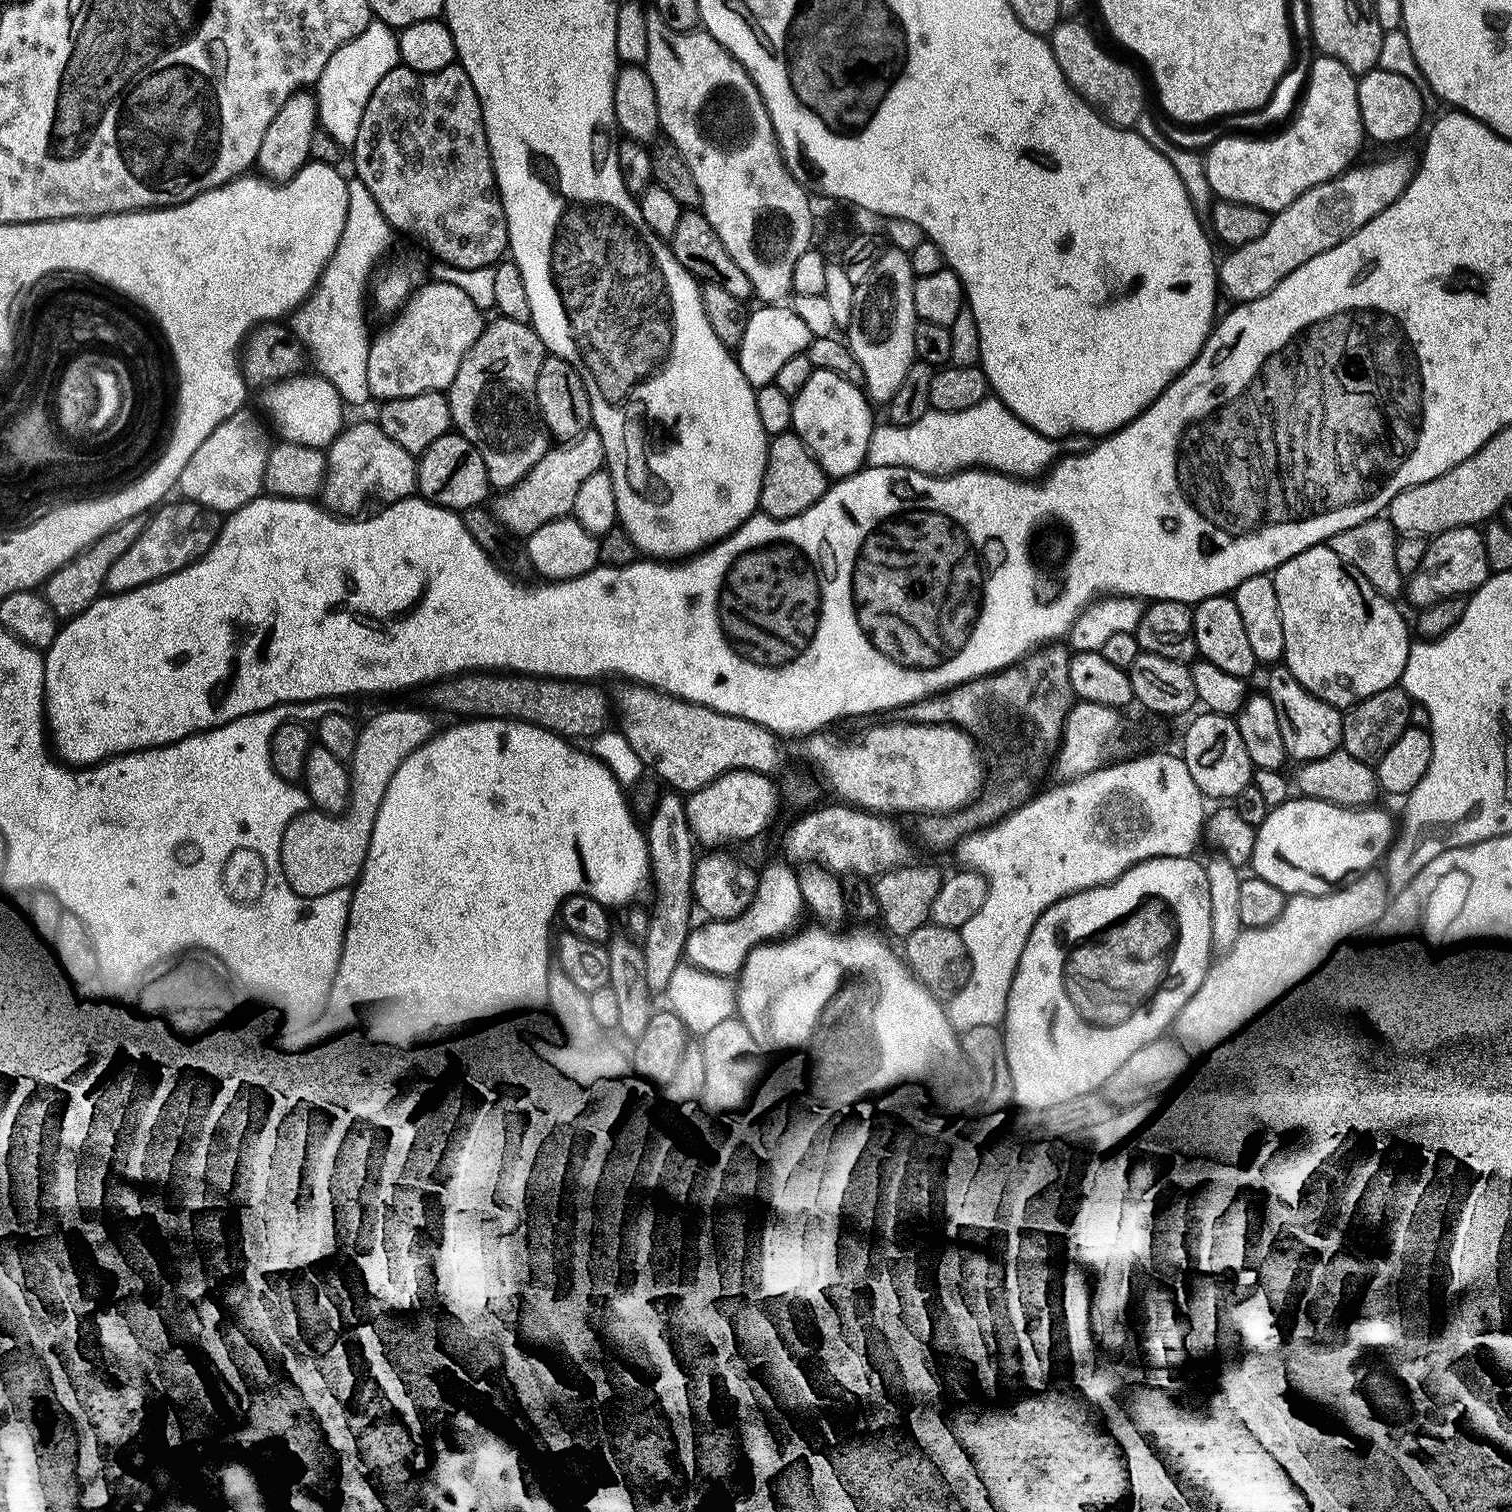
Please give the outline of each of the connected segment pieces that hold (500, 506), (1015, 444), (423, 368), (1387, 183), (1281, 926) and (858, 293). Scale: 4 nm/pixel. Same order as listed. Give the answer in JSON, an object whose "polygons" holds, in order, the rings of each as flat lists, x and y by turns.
{"polygons":[[[593,428,585,431,579,439,556,447,549,449,515,487,501,491,492,505,493,515,513,535,527,536,548,521,567,517,579,487,605,465,605,447]],[[989,394,985,396,982,402,970,406,970,410,958,410,957,412,937,412,935,410,929,410,926,414,922,414,922,418,918,418,918,422,914,422,910,426,898,426,897,424,889,424,887,422,881,422,881,424,877,423,870,434,867,463,873,468,881,468,882,466,909,468,910,470,921,472,927,476,951,476,953,472,962,472,970,468,982,468,989,472,1003,472,1005,476,1036,478,1041,474,1047,473,1048,469,1051,468,1057,460,1061,459,1062,451,1060,452,1060,444,1061,441,1059,439,1047,436,1038,430,1034,430,1030,426,1026,426,1026,422,1022,422,1022,418,1018,418,1018,414,1014,414,1010,411,1003,402,996,399,995,395]],[[444,280,437,284,421,283,404,307,385,323,388,325,377,336,375,333,371,337,366,374,373,397,383,402,394,398,410,398,414,394,444,392,454,382,454,376,458,374,458,368,462,366,462,360,466,358,470,346,478,342,485,323,486,316,480,313,479,306,472,301,472,296,466,289,459,288,456,284,447,284]],[[1398,154,1368,166,1355,165,1342,175,1306,190,1306,194,1271,217,1269,229,1260,238,1233,247,1229,256,1219,261,1218,284,1223,295,1225,292,1232,302,1247,302,1274,290,1302,262,1310,262,1310,258,1338,246,1338,242,1366,226,1370,218,1388,209,1405,192,1415,165,1414,158]],[[1380,870,1359,873,1326,894,1289,895,1278,918,1261,928,1245,928,1228,952,1213,959,1202,986,1178,1010,1171,1035,1193,1053,1207,1054,1225,1044,1315,976,1351,936,1375,929,1389,903,1390,889]],[[885,247,874,270,862,278,854,290,852,317,846,325,846,343,858,358,864,371,863,389,871,403,887,405,894,398,906,370,917,361,914,350,914,330,917,314,914,310,914,286,916,275,910,270,910,258,905,249]]]}

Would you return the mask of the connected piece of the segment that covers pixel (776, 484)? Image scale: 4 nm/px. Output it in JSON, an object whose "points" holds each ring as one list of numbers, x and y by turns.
{"points":[[794,431,783,432,771,437,766,454,766,470,762,474,762,490,760,491,759,511,770,518,794,518,802,514,802,510,810,510,822,494,830,487,830,477,822,470,822,466,812,457,812,451,798,438]]}

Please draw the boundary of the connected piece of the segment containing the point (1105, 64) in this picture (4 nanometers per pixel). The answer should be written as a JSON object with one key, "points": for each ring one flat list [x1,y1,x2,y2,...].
{"points":[[1072,18,1067,20,1062,20,1052,29,1048,40,1067,81,1109,123,1119,128,1135,127,1144,108,1144,88,1139,76,1132,67,1102,49,1082,23,1074,22]]}

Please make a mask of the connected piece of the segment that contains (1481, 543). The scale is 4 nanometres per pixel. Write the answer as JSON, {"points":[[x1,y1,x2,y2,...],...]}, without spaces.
{"points":[[1469,526,1466,528,1451,528,1445,532,1437,532,1435,536,1428,540,1428,549,1425,557,1422,558,1422,566,1414,570,1412,576,1406,580,1406,597,1412,604,1416,604,1417,609,1430,606,1434,602,1442,602,1442,598,1451,596,1467,597,1469,594,1489,583,1490,569,1486,562,1486,542,1484,533,1479,527]]}

